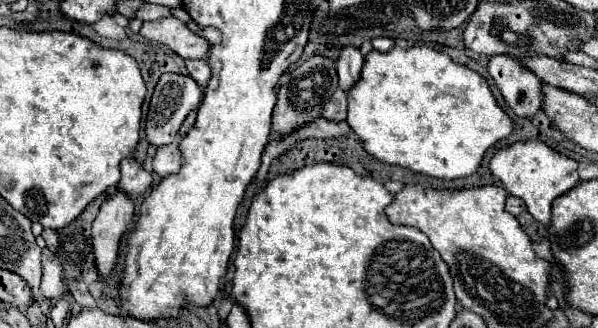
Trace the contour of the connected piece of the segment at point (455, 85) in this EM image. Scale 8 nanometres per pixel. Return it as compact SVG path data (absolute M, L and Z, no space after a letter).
M415 45L415 47L409 47L409 49L401 49L401 47L391 47L387 53L379 53L377 49L371 49L369 55L365 57L365 63L363 63L363 69L361 69L361 75L359 75L359 81L347 91L347 119L349 127L353 129L353 133L361 139L363 143L363 149L375 157L377 161L383 161L383 163L389 163L389 165L399 165L399 167L407 167L415 173L423 173L423 175L429 175L429 177L439 177L439 179L457 179L457 177L467 177L471 173L477 171L477 167L481 165L481 159L483 159L483 153L495 145L497 141L505 139L511 131L513 131L513 121L507 117L507 113L495 103L495 97L487 85L487 81L471 71L469 67L465 65L459 65L459 63L453 63L449 59L449 55L441 53L441 51L435 51L431 47L425 47L425 45Z

